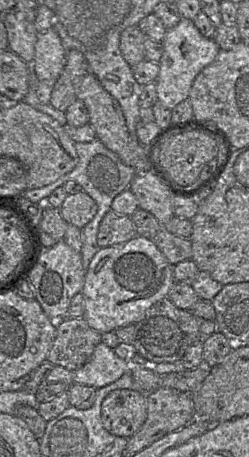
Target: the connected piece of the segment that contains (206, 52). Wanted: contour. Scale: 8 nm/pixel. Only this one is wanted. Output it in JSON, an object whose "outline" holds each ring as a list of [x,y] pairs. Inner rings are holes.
{"outline":[[[181,18],[180,22],[166,31],[162,41],[163,55],[159,62],[160,72],[156,79],[158,102],[173,110],[178,104],[189,99],[191,86],[198,74],[210,65],[221,50],[214,39],[201,35],[192,20]]]}

